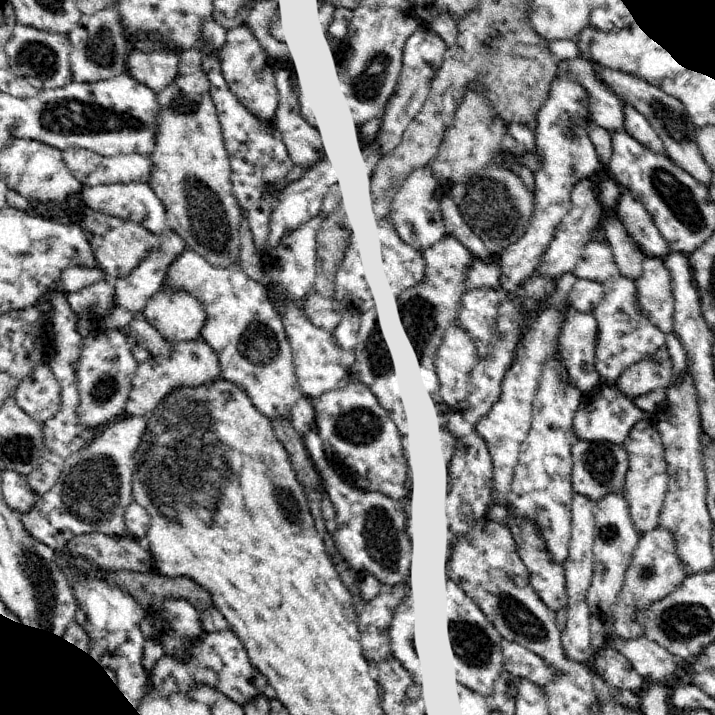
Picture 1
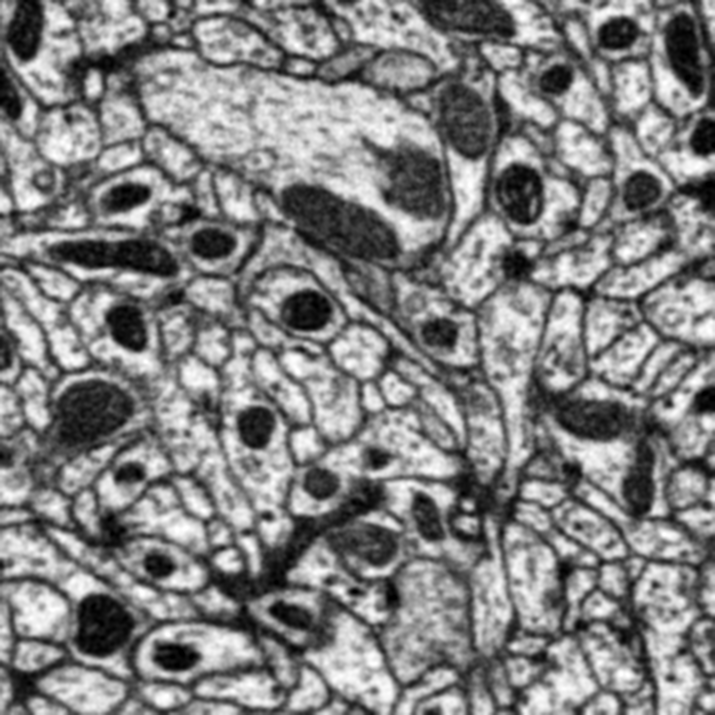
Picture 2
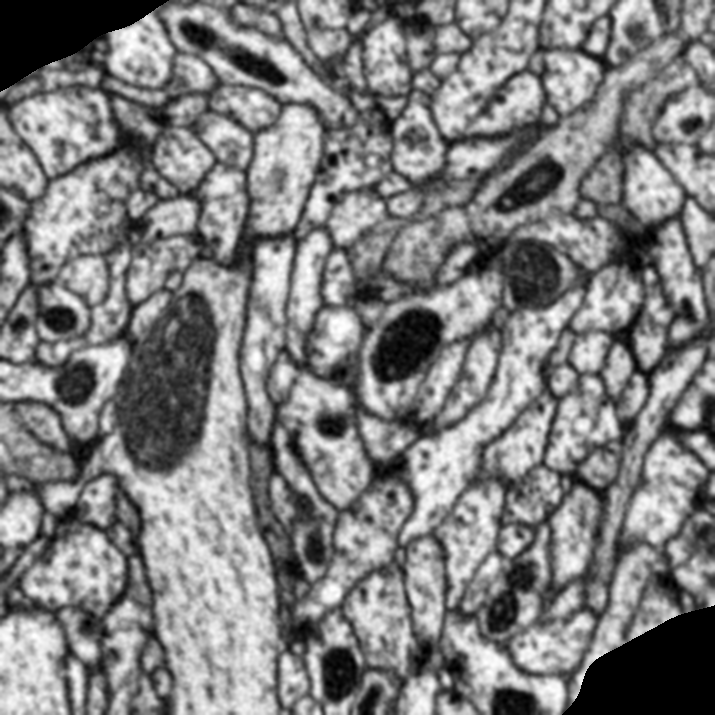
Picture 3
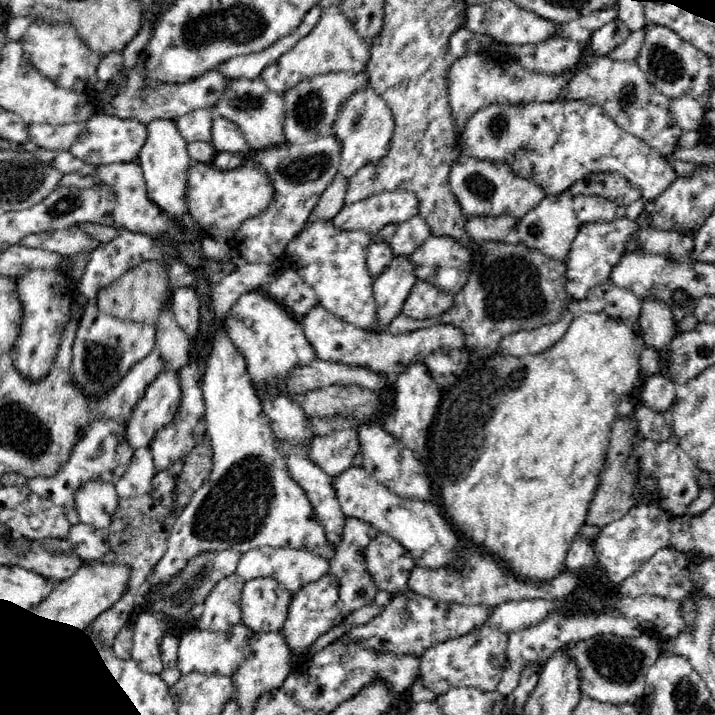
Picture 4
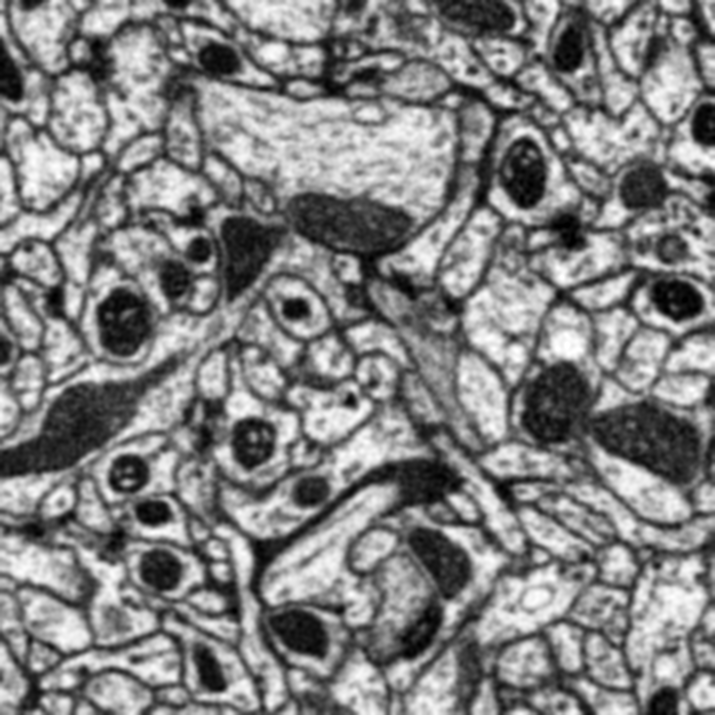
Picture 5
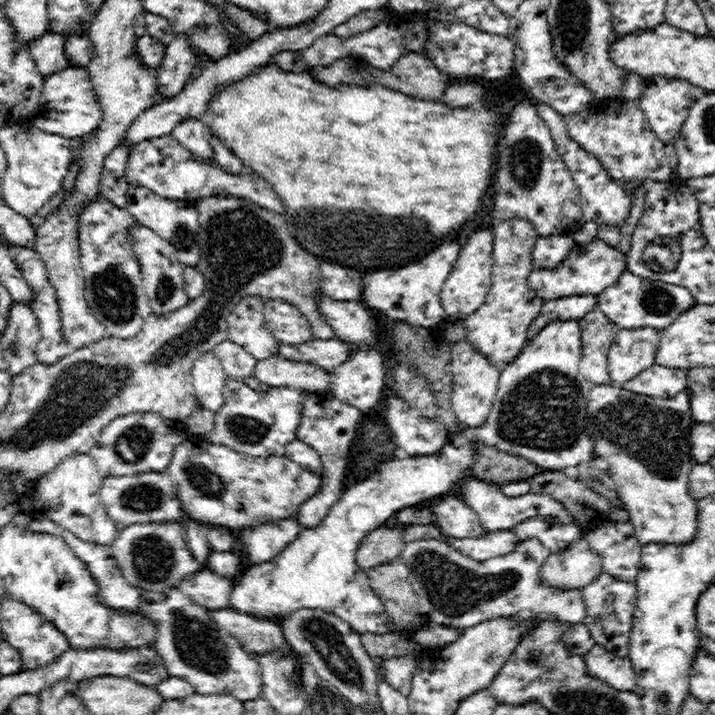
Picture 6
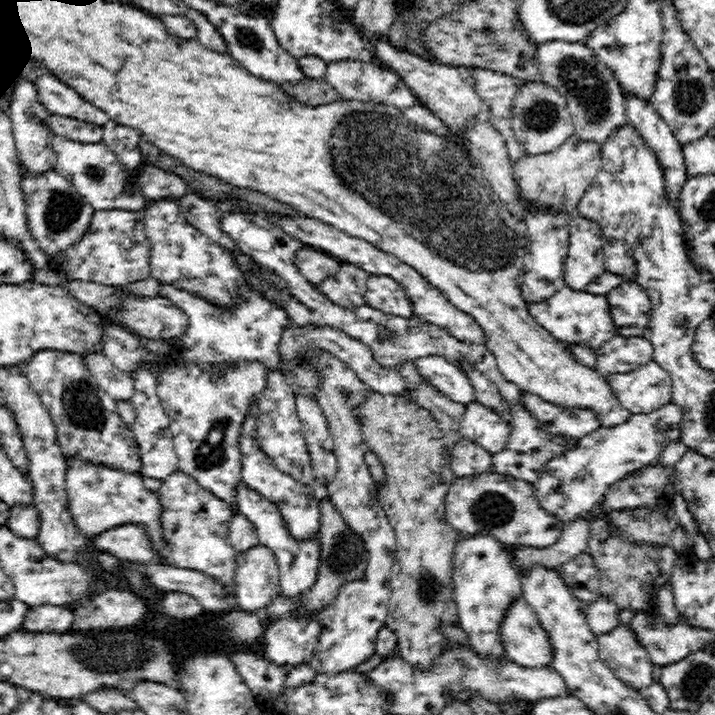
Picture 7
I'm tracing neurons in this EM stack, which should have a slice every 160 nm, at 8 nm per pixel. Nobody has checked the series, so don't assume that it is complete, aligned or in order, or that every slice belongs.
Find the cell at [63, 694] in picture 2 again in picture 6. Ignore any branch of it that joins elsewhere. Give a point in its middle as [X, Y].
[114, 701]

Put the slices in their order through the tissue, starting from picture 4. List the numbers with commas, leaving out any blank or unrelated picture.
4, 6, 5, 2, 1, 3, 7

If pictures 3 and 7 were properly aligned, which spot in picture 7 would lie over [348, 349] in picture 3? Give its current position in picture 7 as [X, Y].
[365, 355]

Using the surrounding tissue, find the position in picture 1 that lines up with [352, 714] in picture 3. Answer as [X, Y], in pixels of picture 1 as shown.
[502, 683]

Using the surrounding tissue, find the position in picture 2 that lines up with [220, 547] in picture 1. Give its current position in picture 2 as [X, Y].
[340, 131]

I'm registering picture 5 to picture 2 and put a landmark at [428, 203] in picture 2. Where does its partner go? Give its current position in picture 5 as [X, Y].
[433, 191]

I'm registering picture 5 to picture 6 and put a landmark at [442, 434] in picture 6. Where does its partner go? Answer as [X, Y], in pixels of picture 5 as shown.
[447, 429]

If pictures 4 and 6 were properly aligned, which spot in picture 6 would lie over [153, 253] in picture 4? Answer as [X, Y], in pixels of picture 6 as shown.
[348, 576]

